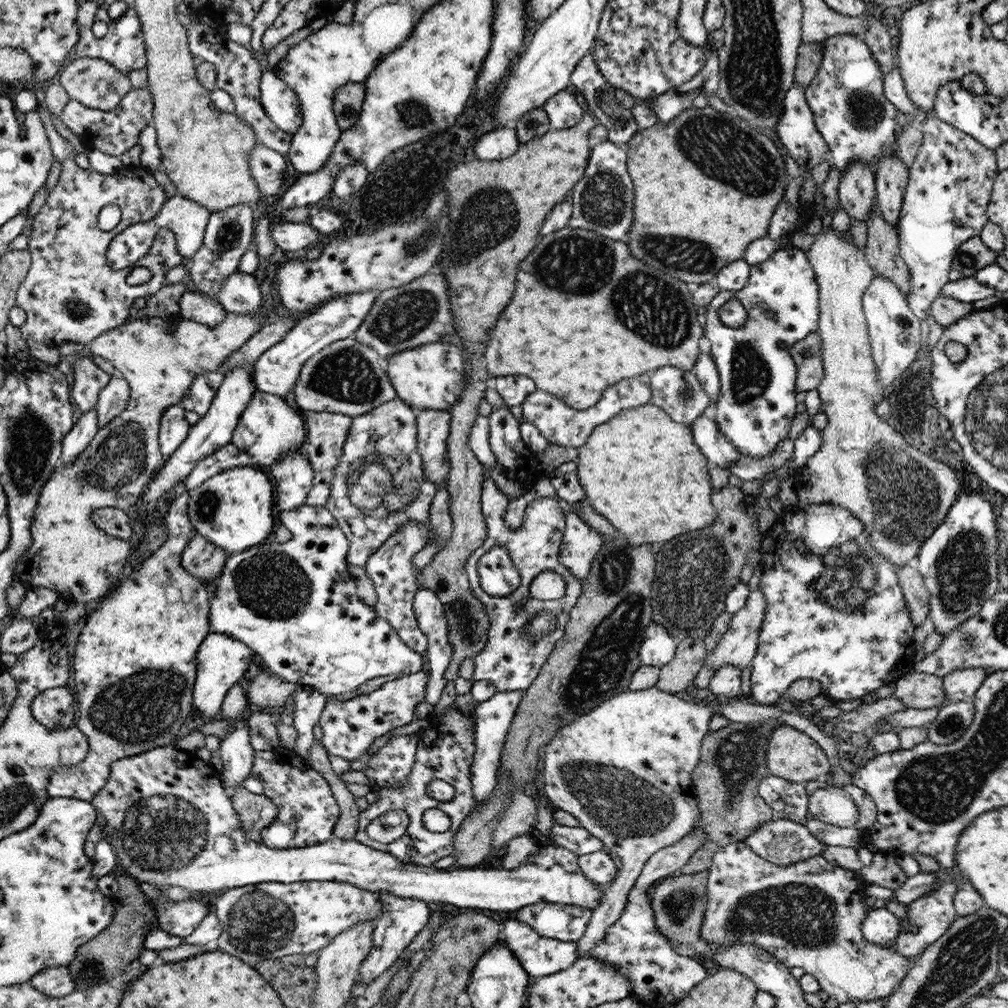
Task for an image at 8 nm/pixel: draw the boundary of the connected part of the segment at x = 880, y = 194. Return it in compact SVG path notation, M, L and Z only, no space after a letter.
M897 154L890 155L879 160L875 171L876 200L882 218L896 227L908 184L908 170Z

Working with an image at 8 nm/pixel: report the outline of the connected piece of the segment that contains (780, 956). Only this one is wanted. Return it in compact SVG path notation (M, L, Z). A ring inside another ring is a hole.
M745 842L724 845L714 854L709 869L707 910L700 939L706 942L711 957L711 953L722 945L756 944L789 969L798 967L814 975L820 983L821 993L834 998L838 1004L889 997L907 976L913 961L890 947L868 942L862 935L860 928L869 912L864 899L865 888L860 872L840 868L821 855L792 865L776 865L760 859Z

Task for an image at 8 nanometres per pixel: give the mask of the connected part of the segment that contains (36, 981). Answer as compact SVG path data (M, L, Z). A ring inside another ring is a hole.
M50 967L40 971L29 984L47 997L60 998L77 990L68 967Z

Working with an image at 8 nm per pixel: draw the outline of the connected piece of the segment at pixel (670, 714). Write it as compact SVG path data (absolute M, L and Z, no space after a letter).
M656 686L637 691L625 690L623 693L602 701L600 705L590 709L590 711L584 713L584 715L578 716L576 719L568 723L564 723L564 725L556 731L556 735L552 737L552 741L546 743L546 747L543 748L543 752L541 753L542 764L544 764L542 780L544 780L545 798L558 806L558 809L564 810L564 812L568 812L568 814L572 814L572 816L580 822L580 827L585 828L590 832L590 834L593 834L598 840L602 841L605 850L616 854L616 856L620 858L620 864L622 864L622 868L620 868L620 872L617 872L615 880L606 886L605 894L602 896L602 900L600 900L601 904L592 911L591 920L587 925L584 936L577 942L578 950L580 950L578 951L578 958L584 958L590 955L590 950L592 950L600 940L604 940L604 932L608 932L608 929L610 929L620 919L620 916L624 913L624 910L628 905L628 895L631 892L631 889L636 885L636 880L640 877L640 874L642 873L646 862L651 858L651 855L659 852L662 848L667 848L668 846L679 842L682 837L685 837L692 830L693 825L700 820L701 810L698 808L696 792L693 788L692 772L694 772L698 761L700 761L702 741L704 736L710 732L708 730L708 723L712 720L714 714L720 714L720 716L724 716L724 718L728 718L729 721L734 723L751 723L756 721L766 721L766 719L780 719L782 723L788 724L791 727L796 728L798 732L802 732L805 736L808 736L808 738L814 739L816 743L824 749L826 755L828 755L832 766L834 766L836 762L839 762L837 740L835 738L828 738L828 736L822 732L822 729L812 721L808 720L806 716L798 714L797 712L784 712L780 710L780 708L777 708L775 704L761 705L760 703L754 702L750 698L742 695L732 699L718 699L715 702L707 702L705 700L693 699L690 696L683 697L677 693L669 693L660 690Z

